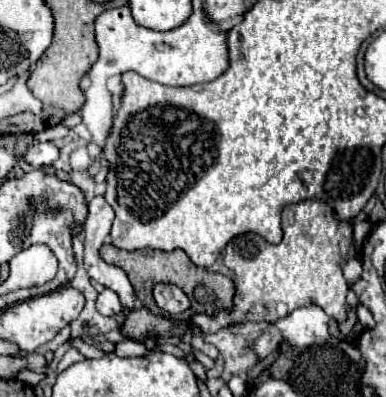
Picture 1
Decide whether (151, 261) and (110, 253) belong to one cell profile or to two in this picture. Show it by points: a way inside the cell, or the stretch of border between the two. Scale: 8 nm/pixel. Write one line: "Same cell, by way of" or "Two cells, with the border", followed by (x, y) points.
Same cell, by way of (131, 262)

